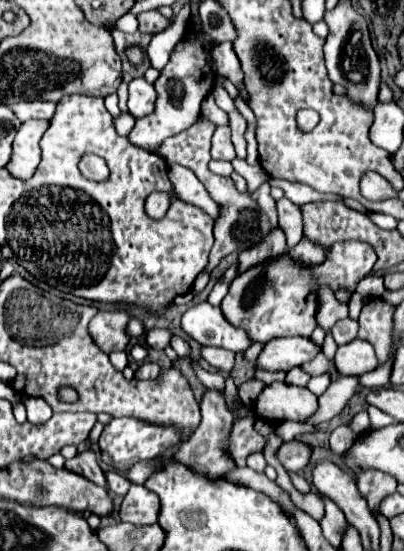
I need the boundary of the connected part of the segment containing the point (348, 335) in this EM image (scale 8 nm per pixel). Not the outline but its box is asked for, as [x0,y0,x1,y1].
[331,318,359,346]

